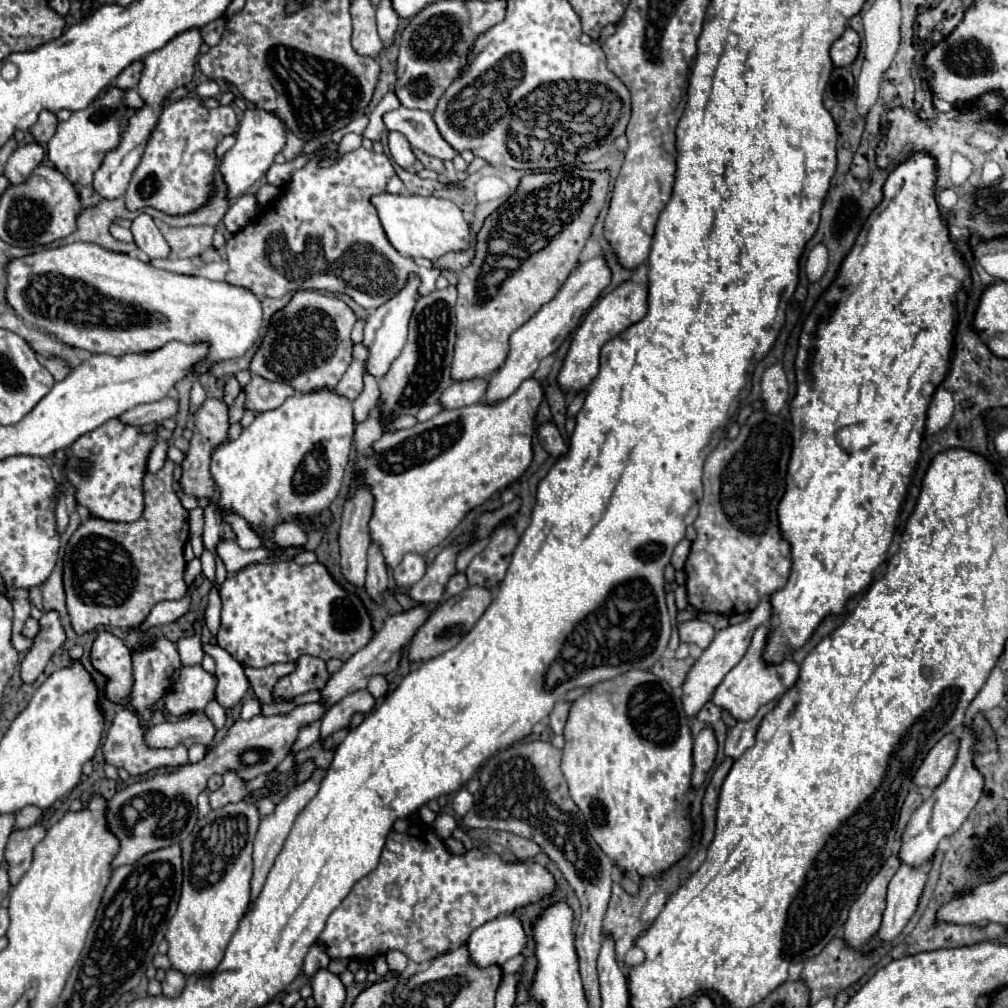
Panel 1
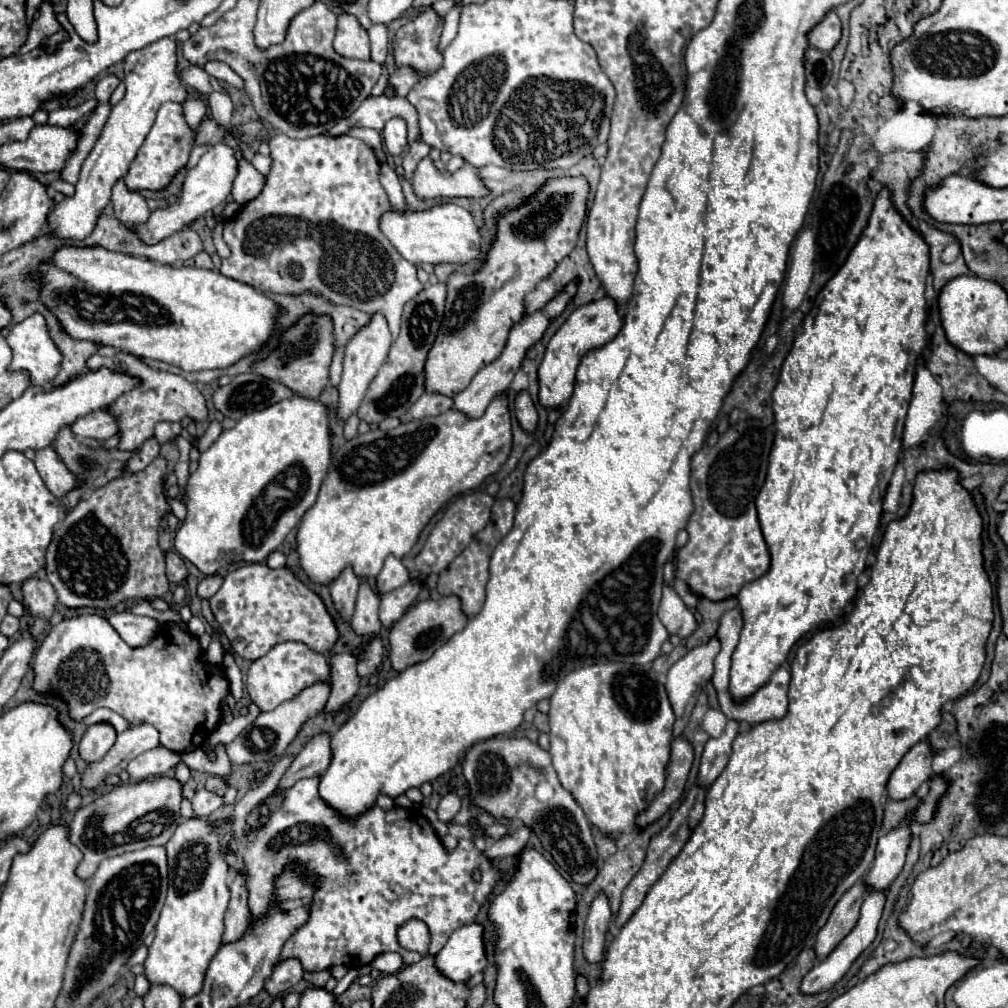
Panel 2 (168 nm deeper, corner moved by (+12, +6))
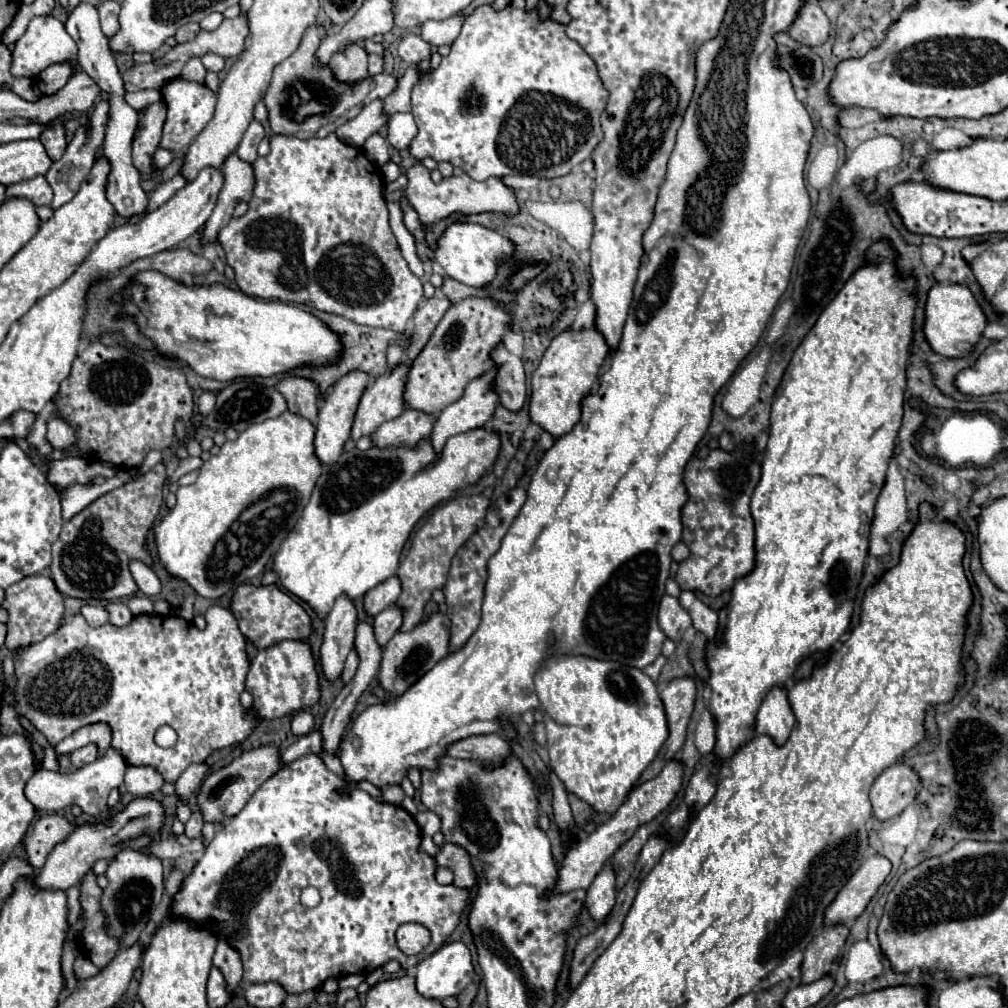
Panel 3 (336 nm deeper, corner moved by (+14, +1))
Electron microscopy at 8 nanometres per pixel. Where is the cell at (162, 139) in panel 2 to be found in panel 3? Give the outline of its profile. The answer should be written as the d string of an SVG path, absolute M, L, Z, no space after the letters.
M162 101L152 103L150 107L138 113L138 129L132 141L132 161L142 177L150 177L154 173L152 153L158 149L164 117L166 117L166 105Z

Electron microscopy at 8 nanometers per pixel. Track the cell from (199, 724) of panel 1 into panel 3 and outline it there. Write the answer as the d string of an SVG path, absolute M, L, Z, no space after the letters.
M108 749L104 757L98 757L94 763L76 769L72 773L58 773L58 771L48 771L44 767L36 769L36 773L26 781L24 787L24 795L26 799L34 805L36 811L46 811L46 813L56 813L64 807L70 805L78 805L86 815L90 817L98 817L104 809L106 809L106 799L108 793L116 787L122 785L124 779L124 771L126 771L126 761L124 757L120 757L120 753L116 753L116 749Z

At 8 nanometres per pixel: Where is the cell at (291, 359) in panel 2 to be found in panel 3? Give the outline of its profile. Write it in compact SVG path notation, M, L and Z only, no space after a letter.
M288 377L288 379L280 381L276 389L284 395L290 413L306 417L308 421L316 423L318 389L316 389L316 385L312 385L312 381L308 381L304 377Z

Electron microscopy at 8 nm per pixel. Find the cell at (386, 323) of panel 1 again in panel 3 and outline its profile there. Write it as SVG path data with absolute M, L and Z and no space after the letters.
M348 373L348 377L342 377L334 385L334 393L326 397L318 411L318 423L316 423L316 437L314 437L314 455L322 465L334 465L342 453L342 447L346 439L350 437L350 427L358 409L358 401L368 385L370 377L366 373Z

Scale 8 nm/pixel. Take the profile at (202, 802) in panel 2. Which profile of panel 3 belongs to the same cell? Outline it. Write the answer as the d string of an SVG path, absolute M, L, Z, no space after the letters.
M194 811L192 813L192 817L190 817L190 821L186 823L186 837L188 839L196 839L196 837L200 837L200 833L202 833L202 825L204 825L204 821L202 821L202 817L200 817L200 811Z

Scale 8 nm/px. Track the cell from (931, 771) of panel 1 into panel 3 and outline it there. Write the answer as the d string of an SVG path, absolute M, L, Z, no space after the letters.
M894 763L874 781L870 789L872 813L878 821L888 821L900 815L918 795L920 779L912 767Z

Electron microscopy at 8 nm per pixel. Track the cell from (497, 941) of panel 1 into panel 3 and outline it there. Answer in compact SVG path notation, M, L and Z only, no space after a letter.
M446 943L416 965L416 991L426 999L442 1001L458 995L474 977L472 957L464 943Z

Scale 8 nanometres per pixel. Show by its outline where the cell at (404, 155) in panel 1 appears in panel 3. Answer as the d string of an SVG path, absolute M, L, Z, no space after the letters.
M394 113L388 119L388 143L396 149L406 149L416 137L418 127L412 113Z

